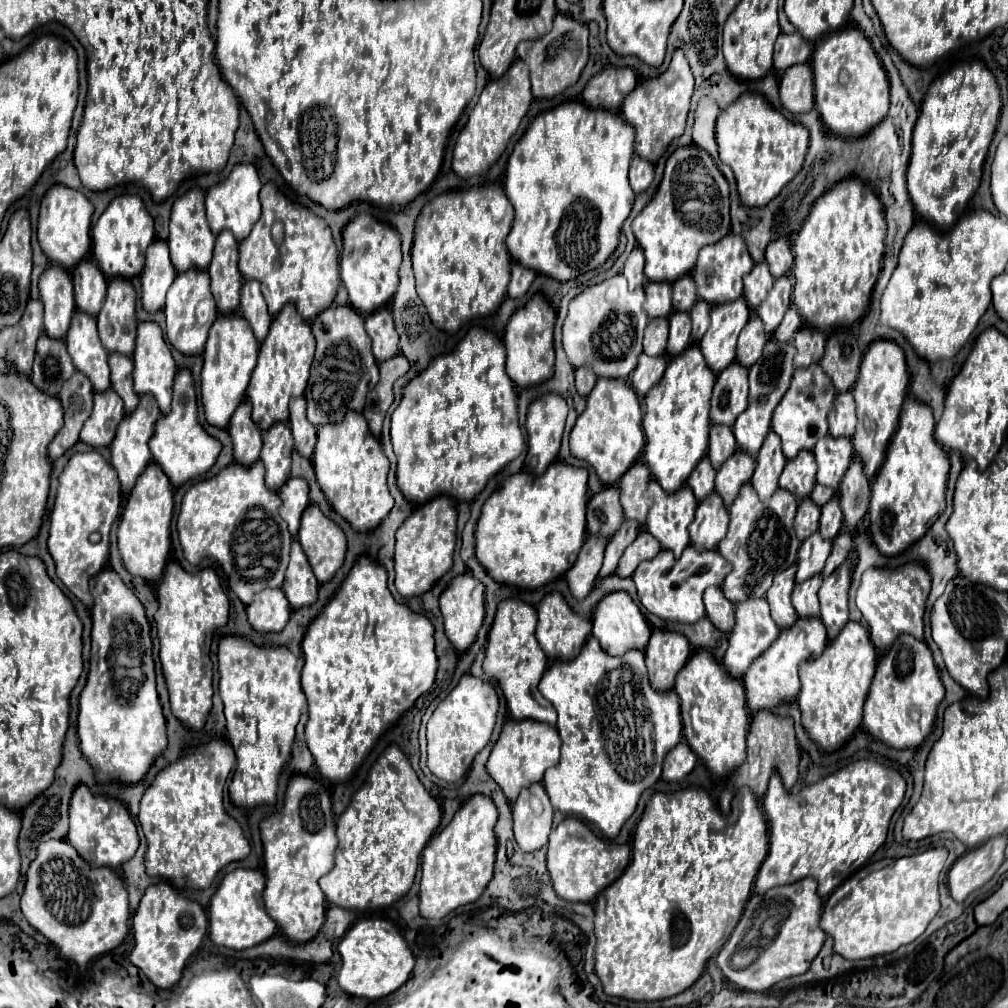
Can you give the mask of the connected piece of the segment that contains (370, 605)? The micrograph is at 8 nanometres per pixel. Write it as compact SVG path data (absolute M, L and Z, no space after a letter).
M366 556L358 558L340 590L308 626L302 640L306 662L302 670L302 688L308 698L310 716L306 724L306 744L320 776L330 782L344 782L362 764L378 736L410 710L416 698L434 684L438 668L434 654L434 626L426 616L398 604L386 586L386 578L388 574L382 564L376 564Z

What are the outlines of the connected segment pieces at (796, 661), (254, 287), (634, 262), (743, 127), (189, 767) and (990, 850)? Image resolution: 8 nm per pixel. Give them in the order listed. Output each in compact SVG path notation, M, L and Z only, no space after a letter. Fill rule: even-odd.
M800 618L792 628L782 630L782 636L774 640L774 644L766 650L766 656L762 656L762 660L754 660L754 664L742 678L748 708L752 712L758 712L758 710L770 710L784 702L794 702L800 692L800 676L798 676L800 664L818 658L824 652L826 644L828 644L826 628L820 618Z
M246 280L242 286L242 304L240 304L242 318L250 324L254 336L258 342L266 338L266 332L270 328L272 316L268 314L264 296L260 292L260 284L254 280Z
M636 246L632 250L632 254L628 256L622 274L626 276L630 288L636 288L636 286L644 286L646 284L646 276L644 276L644 252L642 252L640 246Z
M742 94L736 102L724 108L716 120L716 142L720 160L728 164L736 176L738 194L746 206L766 206L780 190L800 172L808 150L808 128L790 122L776 112L762 94Z
M214 738L206 745L189 747L180 760L158 772L140 800L138 814L148 840L144 854L148 876L166 878L182 892L206 890L226 864L250 854L242 828L226 814L222 804L224 784L232 766L234 750L224 740Z
M1006 836L990 838L986 844L960 856L948 872L948 890L956 902L984 886L1006 860Z

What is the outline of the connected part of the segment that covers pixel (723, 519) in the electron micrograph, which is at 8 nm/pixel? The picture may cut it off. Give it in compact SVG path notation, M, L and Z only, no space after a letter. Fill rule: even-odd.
M712 492L696 508L696 518L690 524L690 544L698 550L714 550L728 530L728 510L722 498Z

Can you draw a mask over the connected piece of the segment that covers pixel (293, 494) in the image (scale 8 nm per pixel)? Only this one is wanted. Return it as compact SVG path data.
M288 478L286 484L280 488L280 498L282 498L280 516L286 520L292 536L298 534L302 512L310 504L308 492L310 492L310 488L304 478Z

